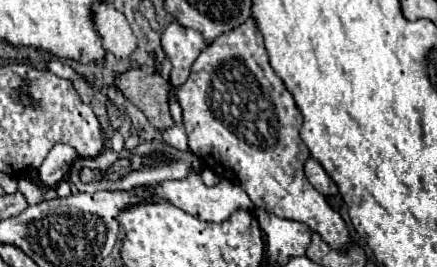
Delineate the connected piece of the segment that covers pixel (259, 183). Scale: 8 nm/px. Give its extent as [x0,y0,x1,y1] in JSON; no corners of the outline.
[171,18,351,250]

